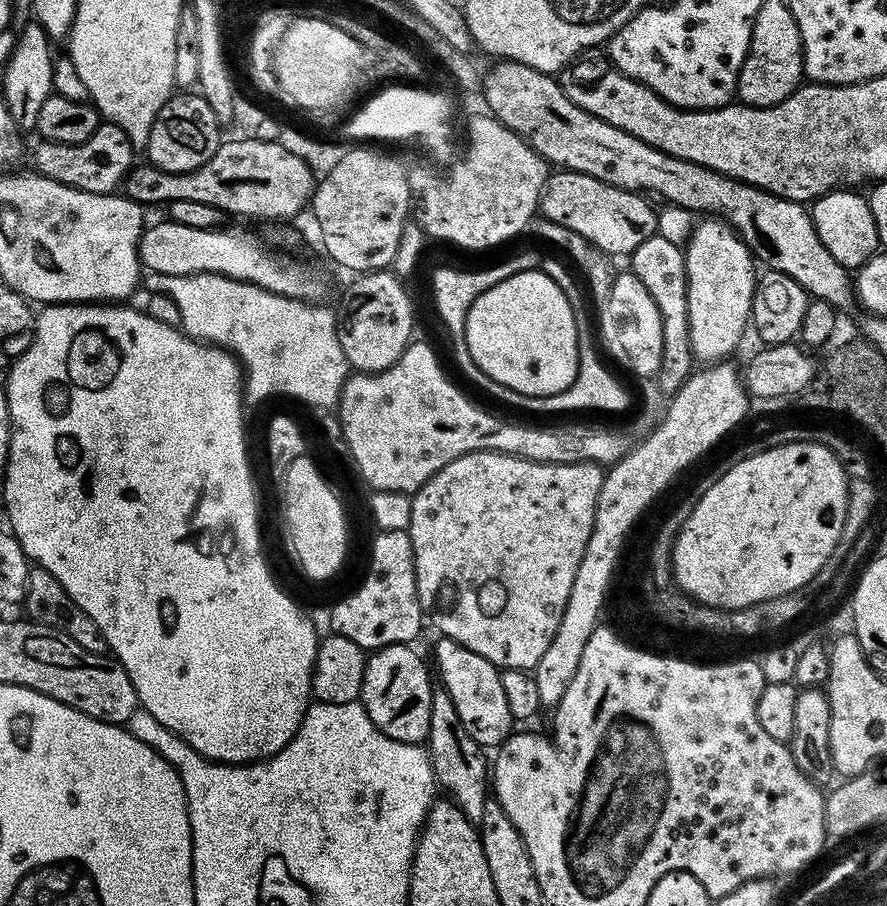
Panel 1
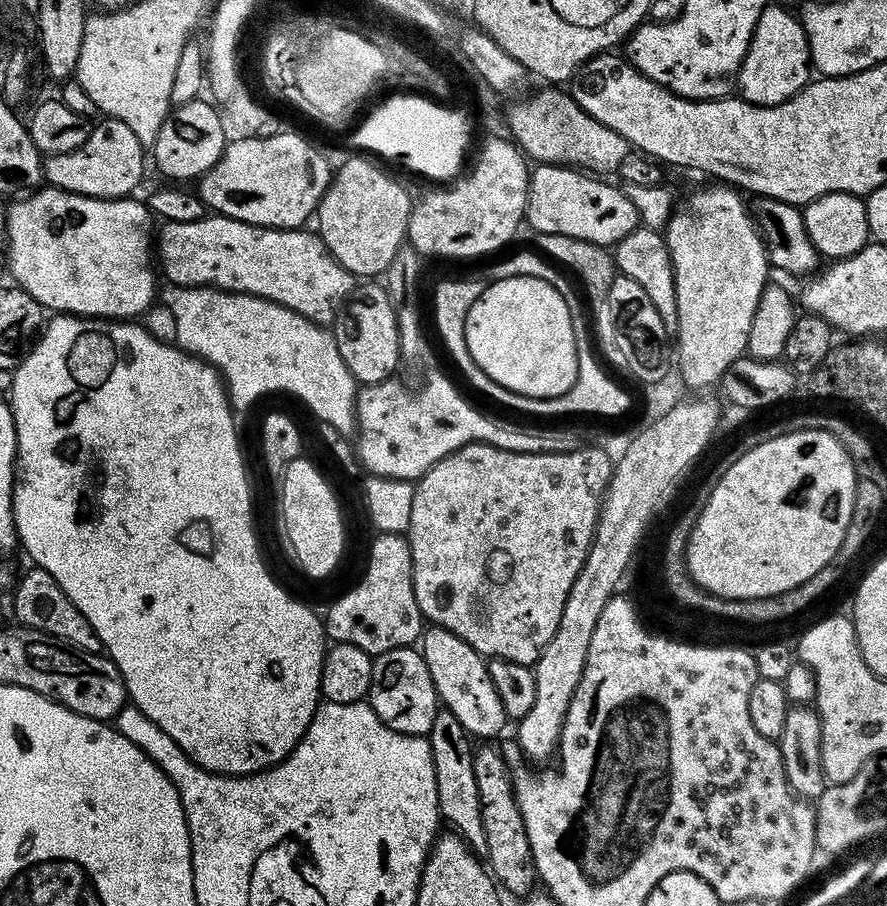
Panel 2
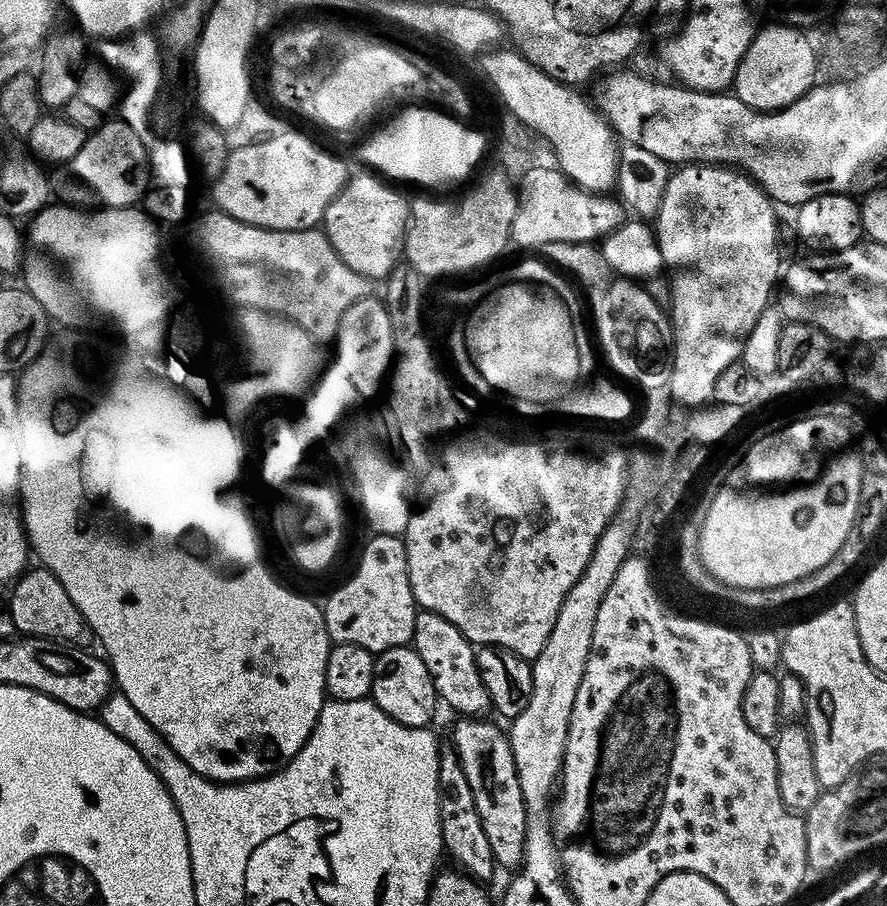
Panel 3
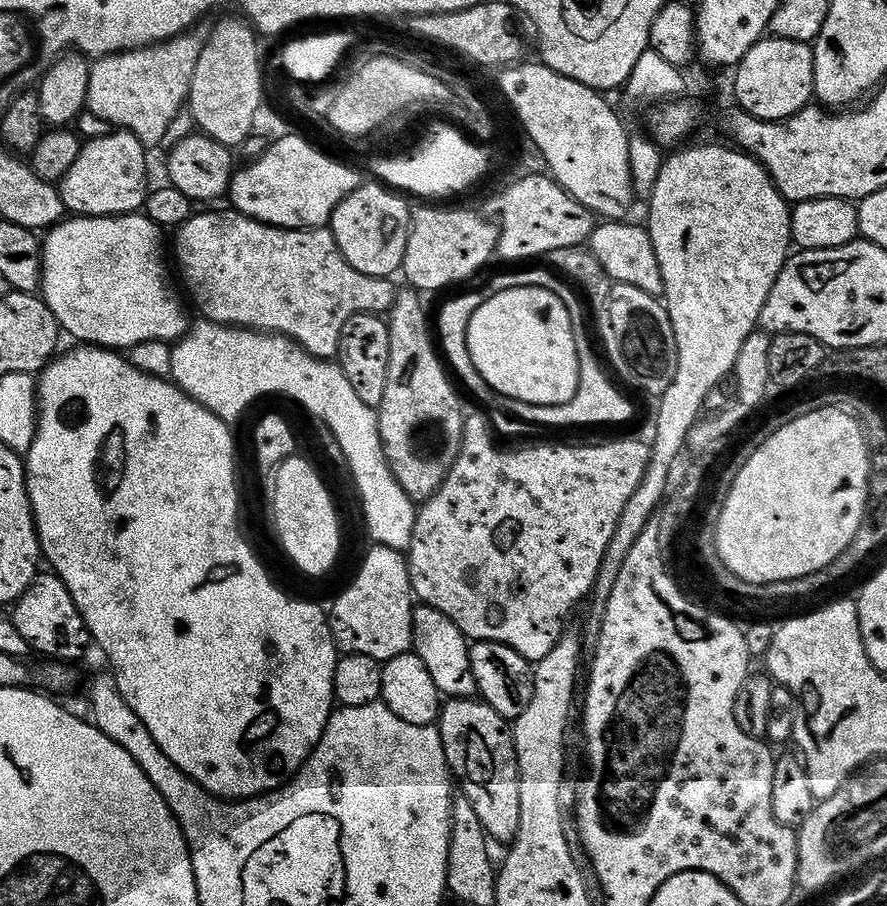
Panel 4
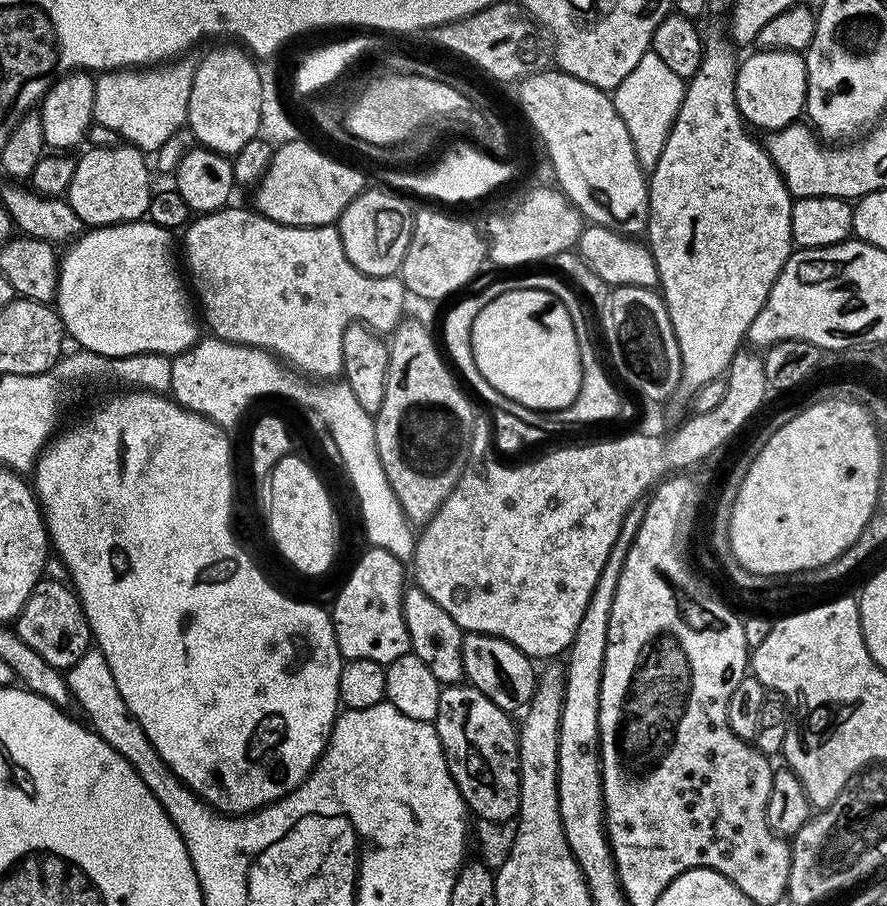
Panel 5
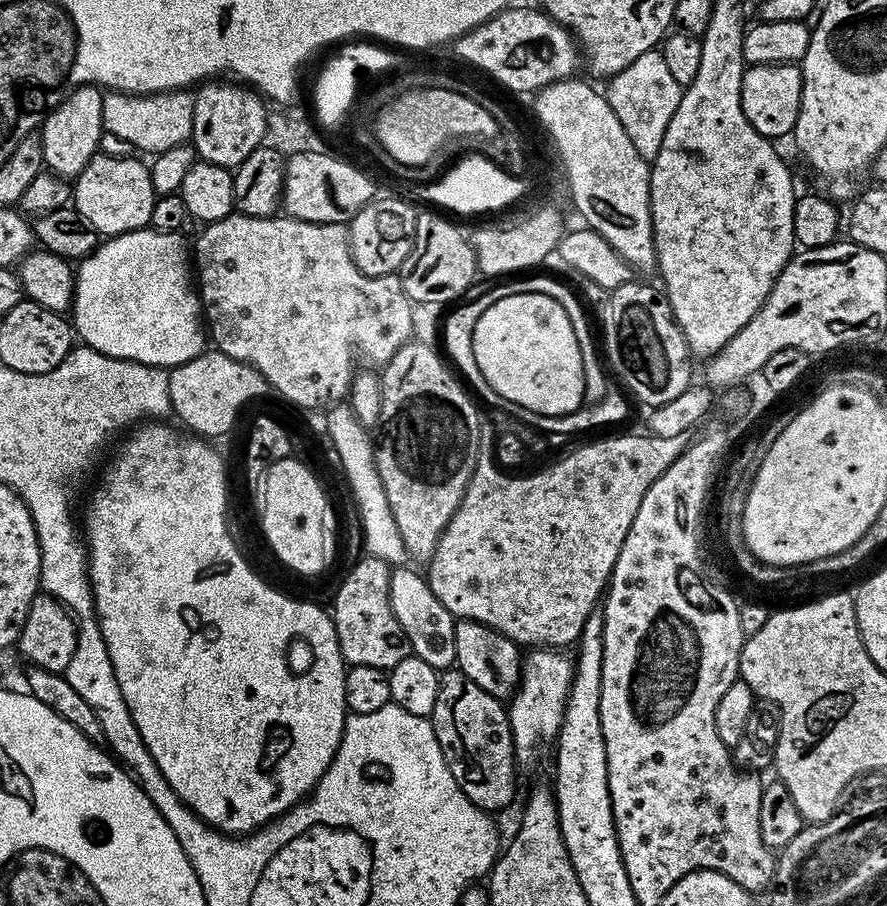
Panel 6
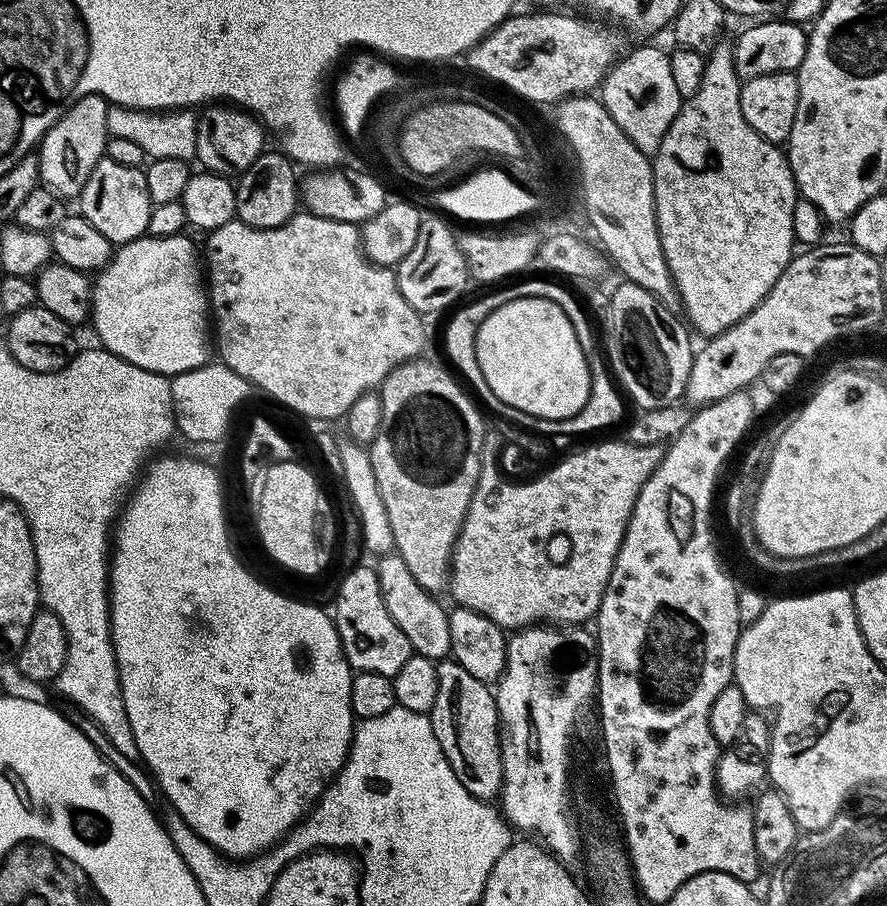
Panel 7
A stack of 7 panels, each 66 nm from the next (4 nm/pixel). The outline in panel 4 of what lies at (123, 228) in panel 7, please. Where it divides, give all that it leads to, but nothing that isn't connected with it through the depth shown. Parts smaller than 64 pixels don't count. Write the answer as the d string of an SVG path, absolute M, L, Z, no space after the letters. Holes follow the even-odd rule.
M110 130L102 138L84 140L80 145L78 158L70 165L70 170L58 182L60 197L65 209L77 216L122 216L143 209L144 198L150 191L148 184L148 164L144 161L145 144L127 130Z

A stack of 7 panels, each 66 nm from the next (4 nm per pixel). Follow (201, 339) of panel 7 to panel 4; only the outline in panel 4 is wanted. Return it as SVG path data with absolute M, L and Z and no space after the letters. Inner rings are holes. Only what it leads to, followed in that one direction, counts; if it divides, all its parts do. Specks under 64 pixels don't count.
M125 214L122 216L77 216L69 215L43 233L40 246L40 287L42 298L48 304L48 309L54 314L54 318L60 324L65 333L73 336L73 341L94 344L101 348L111 348L113 350L127 350L136 344L141 344L147 340L163 340L165 342L175 342L184 335L189 327L190 320L184 317L184 312L180 309L180 300L176 297L176 292L172 289L172 284L168 281L168 268L164 265L164 252L160 249L160 235L162 229L160 225L143 214Z

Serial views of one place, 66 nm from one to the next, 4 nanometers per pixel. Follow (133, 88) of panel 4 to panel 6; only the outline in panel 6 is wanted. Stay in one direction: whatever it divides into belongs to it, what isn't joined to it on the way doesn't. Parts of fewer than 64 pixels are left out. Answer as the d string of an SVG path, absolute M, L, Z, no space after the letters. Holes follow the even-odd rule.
M188 90L154 92L138 96L127 92L109 91L102 102L104 131L118 134L118 138L130 142L137 153L155 154L170 150L170 146L187 144L192 139L194 126L193 93Z

